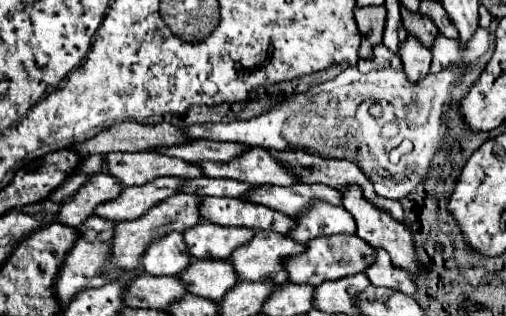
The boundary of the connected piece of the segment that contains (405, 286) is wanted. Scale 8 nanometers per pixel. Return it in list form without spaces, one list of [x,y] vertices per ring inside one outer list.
[[[377,249],[375,263],[365,271],[365,275],[369,277],[369,281],[373,285],[391,287],[391,289],[397,289],[411,297],[415,295],[415,281],[411,281],[411,275],[407,271],[391,265],[387,251],[383,251],[383,249]]]

